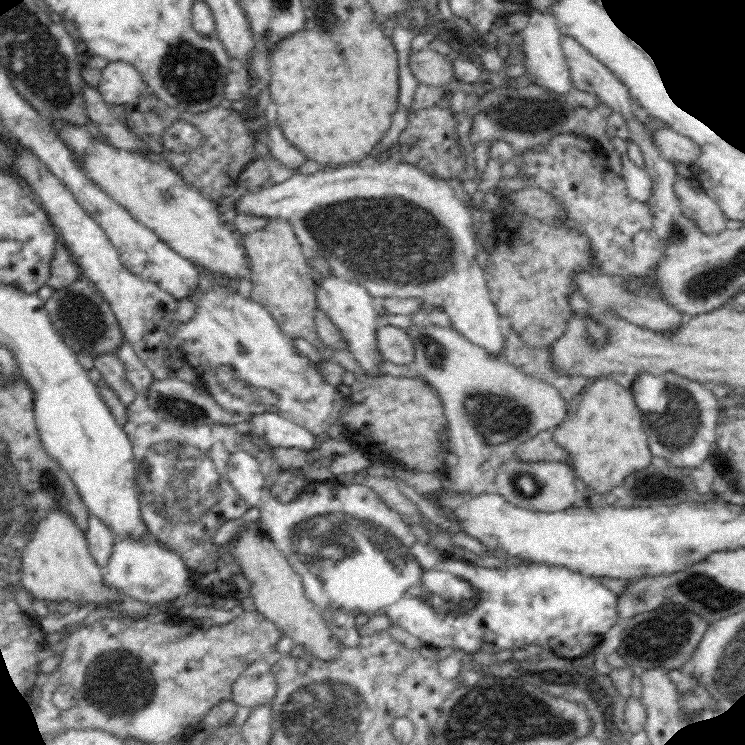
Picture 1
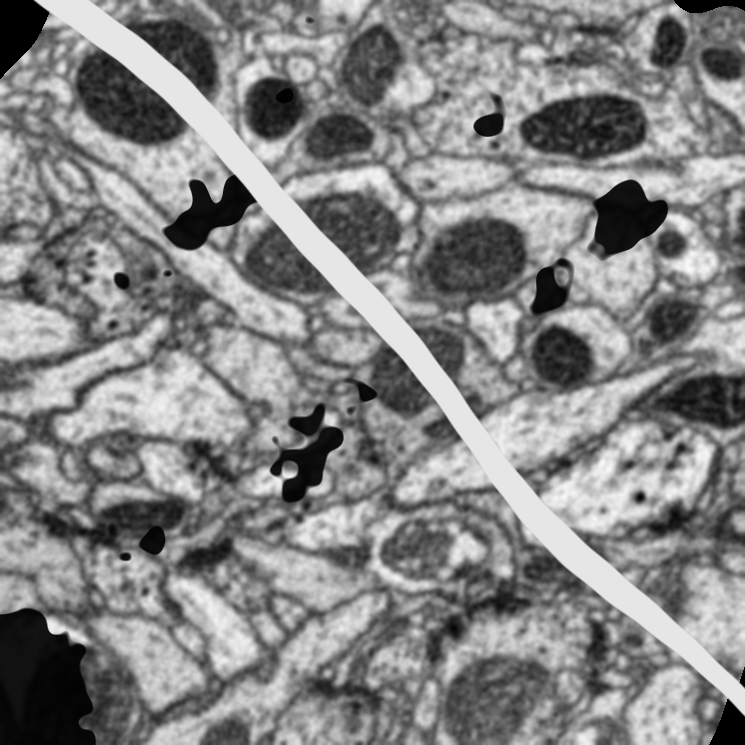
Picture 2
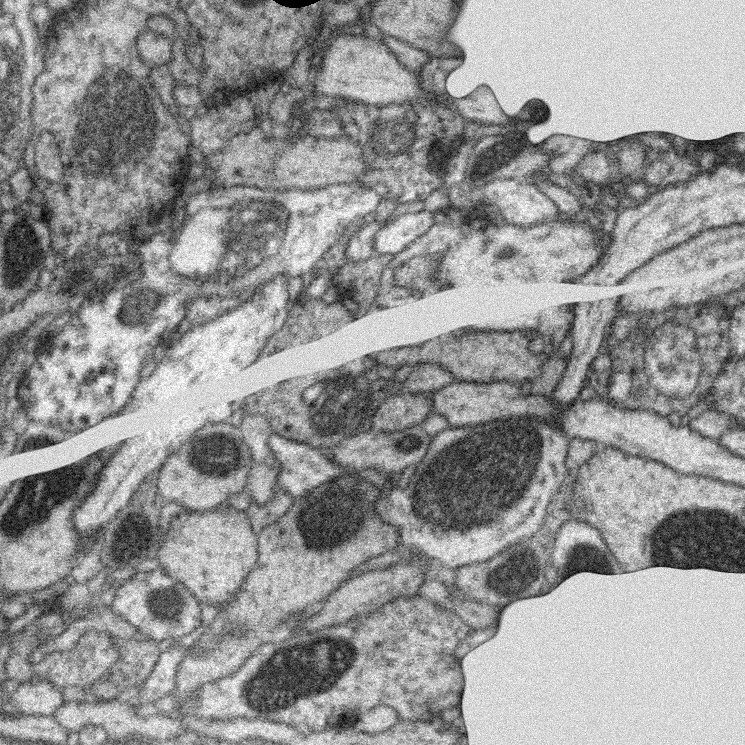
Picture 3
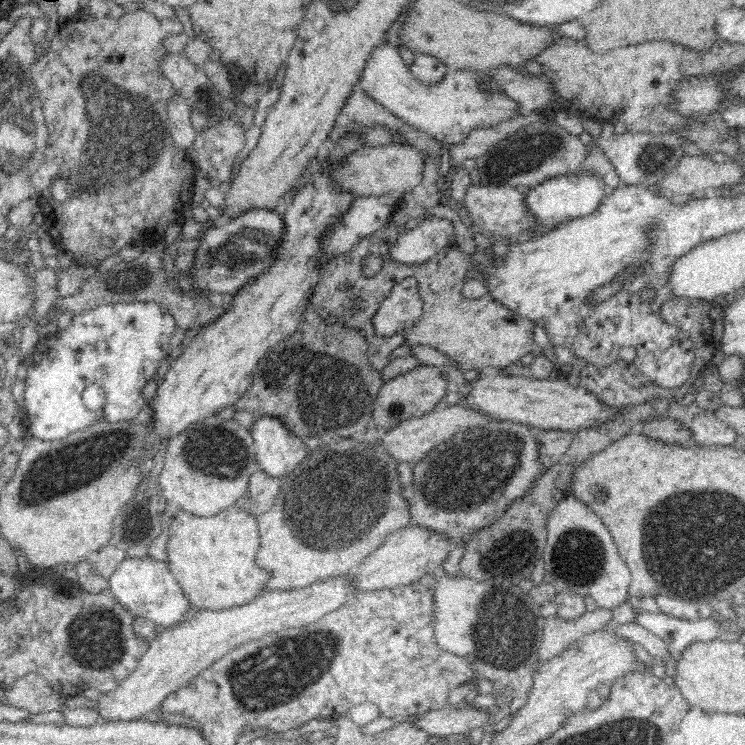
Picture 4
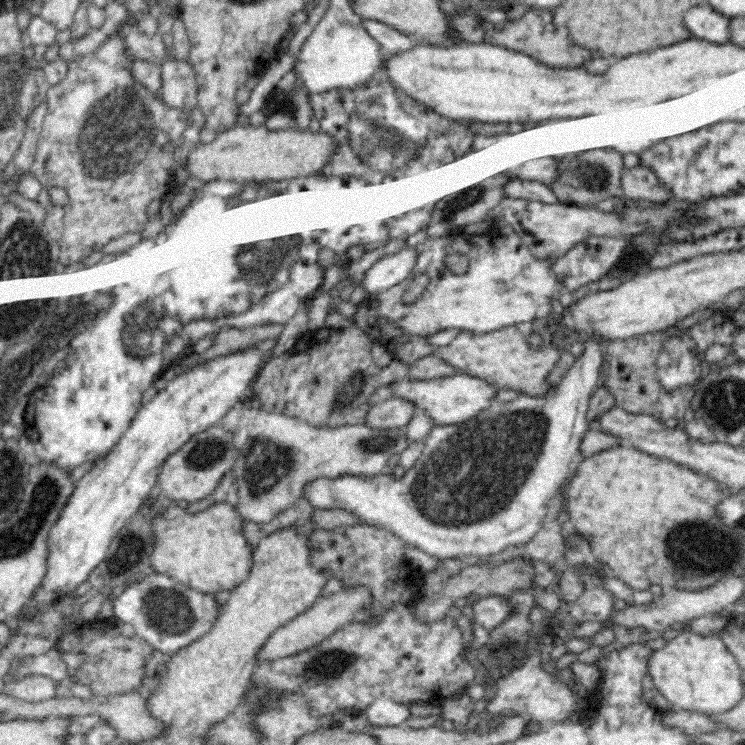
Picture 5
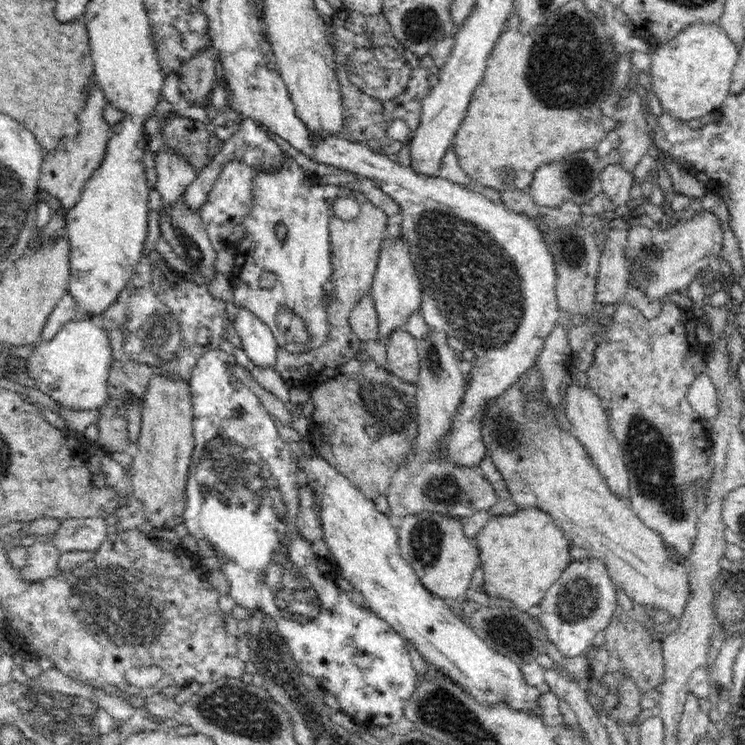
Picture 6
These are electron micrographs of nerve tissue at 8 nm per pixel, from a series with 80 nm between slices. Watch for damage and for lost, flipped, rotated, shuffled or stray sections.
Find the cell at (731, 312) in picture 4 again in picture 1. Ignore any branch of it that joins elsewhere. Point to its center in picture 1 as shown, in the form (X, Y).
(120, 83)

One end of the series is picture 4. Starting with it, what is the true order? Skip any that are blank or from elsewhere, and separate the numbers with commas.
4, 2, 3, 6, 5, 1

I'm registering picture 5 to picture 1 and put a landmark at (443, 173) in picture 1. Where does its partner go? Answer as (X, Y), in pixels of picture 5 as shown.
(502, 553)

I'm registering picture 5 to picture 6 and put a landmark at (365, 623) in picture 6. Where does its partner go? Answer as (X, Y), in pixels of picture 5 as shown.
(127, 406)

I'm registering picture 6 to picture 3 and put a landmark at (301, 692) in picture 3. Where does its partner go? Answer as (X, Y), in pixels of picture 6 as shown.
(677, 474)

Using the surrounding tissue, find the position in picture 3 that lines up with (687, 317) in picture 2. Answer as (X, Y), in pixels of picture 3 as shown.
(122, 544)

